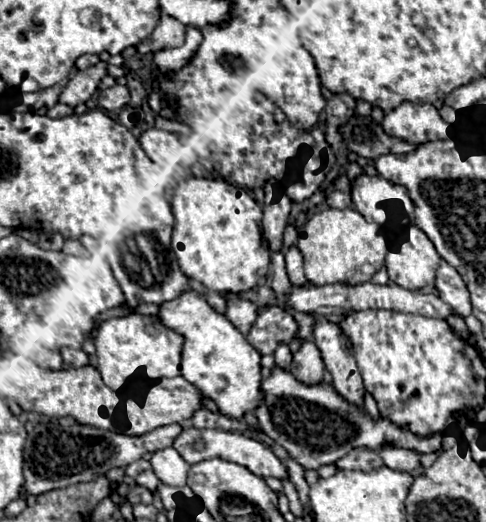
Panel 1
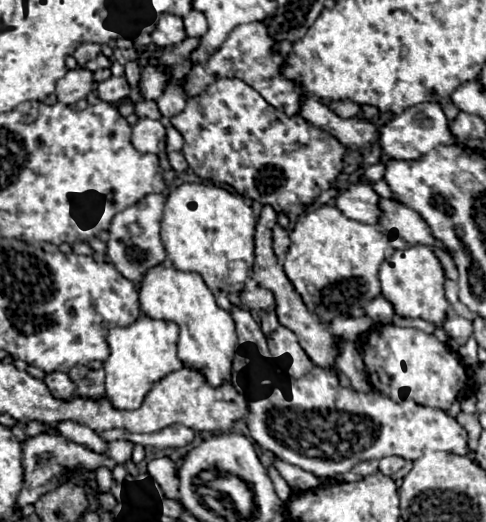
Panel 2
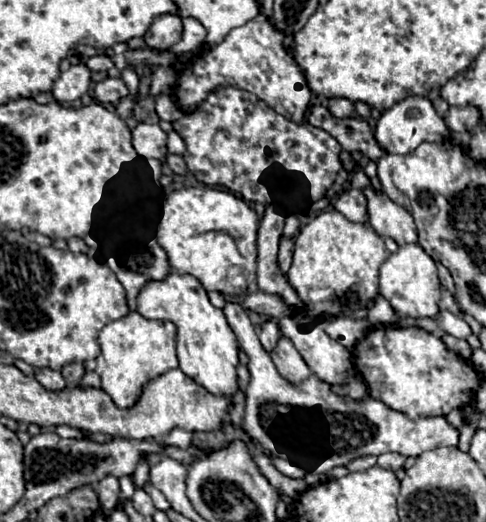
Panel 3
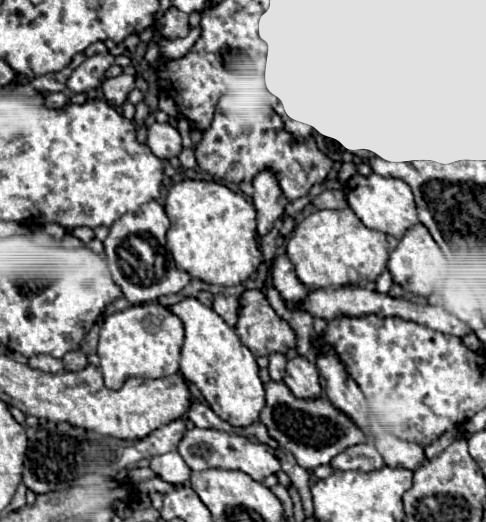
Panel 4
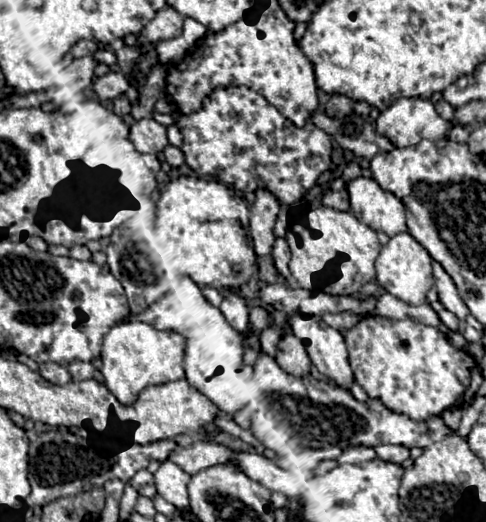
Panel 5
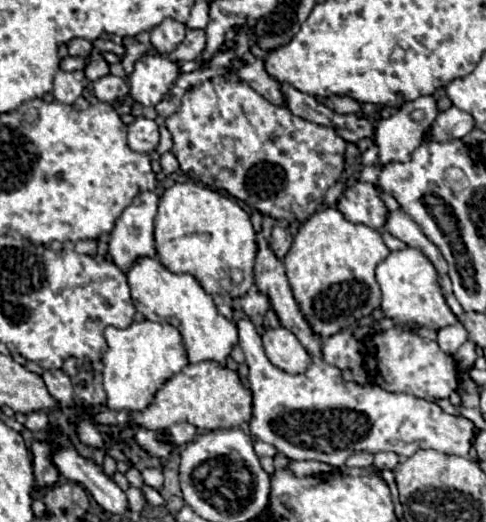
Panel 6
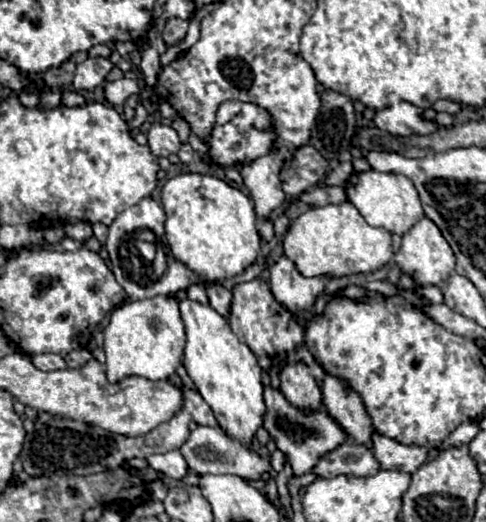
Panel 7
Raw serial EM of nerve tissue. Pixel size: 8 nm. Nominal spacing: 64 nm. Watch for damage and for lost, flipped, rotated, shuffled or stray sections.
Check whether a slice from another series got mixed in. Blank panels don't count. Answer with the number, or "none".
none

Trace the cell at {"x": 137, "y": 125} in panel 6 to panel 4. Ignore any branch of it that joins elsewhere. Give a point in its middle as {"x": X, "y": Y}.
{"x": 164, "y": 140}

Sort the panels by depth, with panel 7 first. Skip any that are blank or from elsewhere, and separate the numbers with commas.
7, 4, 1, 5, 3, 2, 6

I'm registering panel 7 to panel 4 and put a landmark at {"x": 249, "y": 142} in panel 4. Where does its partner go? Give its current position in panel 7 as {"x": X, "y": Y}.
{"x": 245, "y": 140}

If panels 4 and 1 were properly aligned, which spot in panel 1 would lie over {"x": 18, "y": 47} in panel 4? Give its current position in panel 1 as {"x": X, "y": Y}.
{"x": 13, "y": 60}

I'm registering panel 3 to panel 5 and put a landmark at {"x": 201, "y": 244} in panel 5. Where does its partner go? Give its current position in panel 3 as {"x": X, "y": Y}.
{"x": 206, "y": 248}

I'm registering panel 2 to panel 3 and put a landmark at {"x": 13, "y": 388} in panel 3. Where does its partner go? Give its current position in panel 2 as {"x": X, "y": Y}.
{"x": 19, "y": 388}

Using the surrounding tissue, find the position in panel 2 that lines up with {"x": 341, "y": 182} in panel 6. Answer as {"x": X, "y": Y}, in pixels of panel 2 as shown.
{"x": 343, "y": 182}

